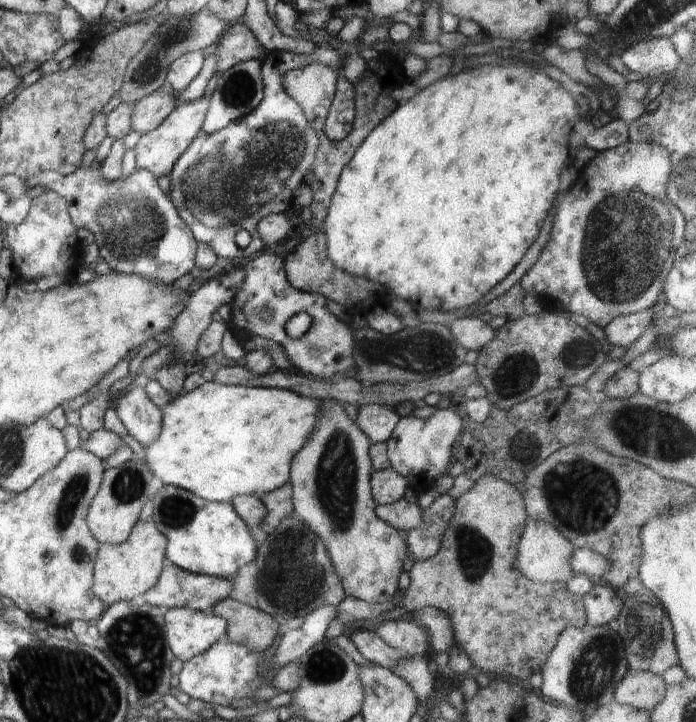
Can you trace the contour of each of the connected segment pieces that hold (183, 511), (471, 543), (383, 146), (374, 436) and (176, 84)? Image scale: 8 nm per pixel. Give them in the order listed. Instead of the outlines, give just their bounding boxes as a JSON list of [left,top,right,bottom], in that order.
[[152,485,257,580],[400,475,587,678],[324,59,629,312],[355,403,400,444],[166,51,206,92]]

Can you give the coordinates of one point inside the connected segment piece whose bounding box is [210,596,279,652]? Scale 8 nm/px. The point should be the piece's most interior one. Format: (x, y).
(246, 624)

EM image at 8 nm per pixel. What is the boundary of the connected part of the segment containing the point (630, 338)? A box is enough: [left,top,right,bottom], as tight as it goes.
[604,308,654,348]

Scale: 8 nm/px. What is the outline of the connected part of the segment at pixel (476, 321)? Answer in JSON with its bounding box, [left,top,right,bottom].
[449,316,495,351]

